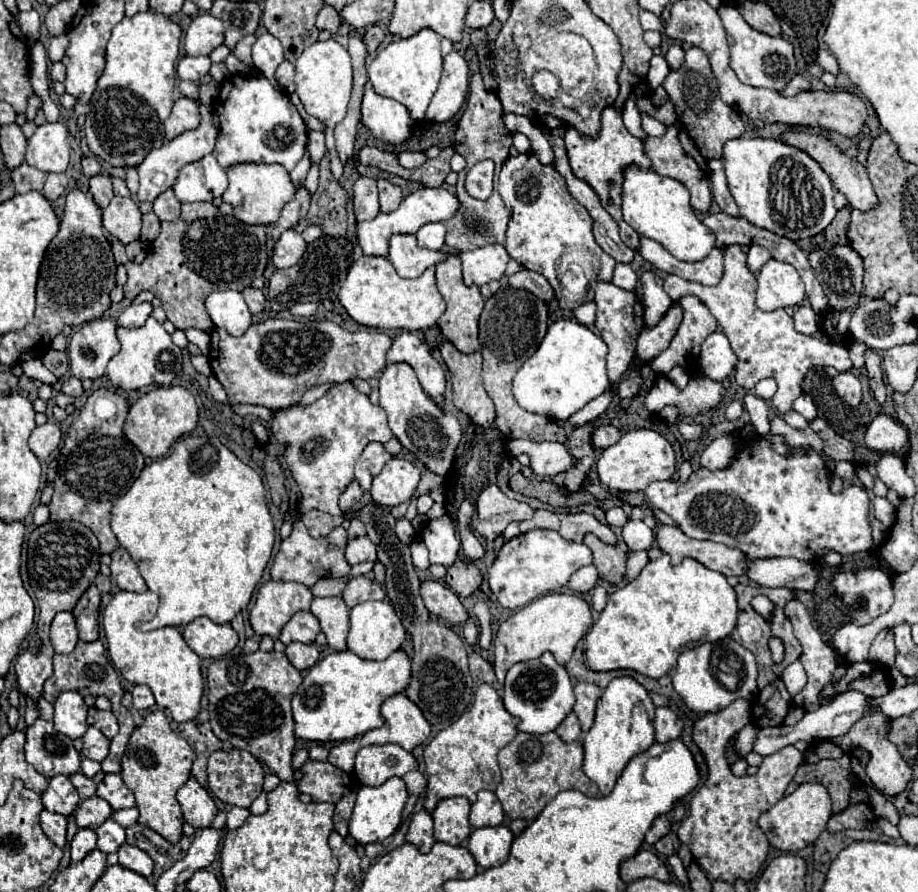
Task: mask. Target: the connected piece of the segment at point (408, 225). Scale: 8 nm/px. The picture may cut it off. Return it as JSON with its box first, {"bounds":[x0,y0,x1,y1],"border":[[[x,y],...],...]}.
{"bounds":[358,186,460,256],"border":[[[422,186],[416,192],[408,194],[402,200],[402,204],[398,206],[398,210],[394,210],[390,214],[380,212],[374,220],[360,222],[358,224],[358,246],[368,256],[386,256],[388,254],[388,238],[392,234],[408,234],[408,232],[416,234],[428,222],[444,222],[444,220],[452,218],[458,208],[460,208],[460,202],[448,188],[444,188],[444,186],[440,186],[440,188]]]}

